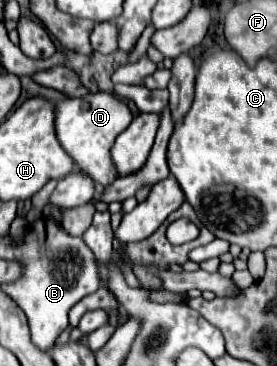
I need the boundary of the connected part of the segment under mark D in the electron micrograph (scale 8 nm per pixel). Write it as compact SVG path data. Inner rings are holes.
M90 93L84 99L64 99L58 101L54 105L54 113L56 113L56 137L62 145L62 149L74 159L74 163L88 173L90 177L94 177L96 181L100 181L104 187L110 185L116 177L114 173L114 165L110 159L110 147L114 143L114 139L132 123L132 113L128 109L128 105L116 97L112 97L110 93Z

